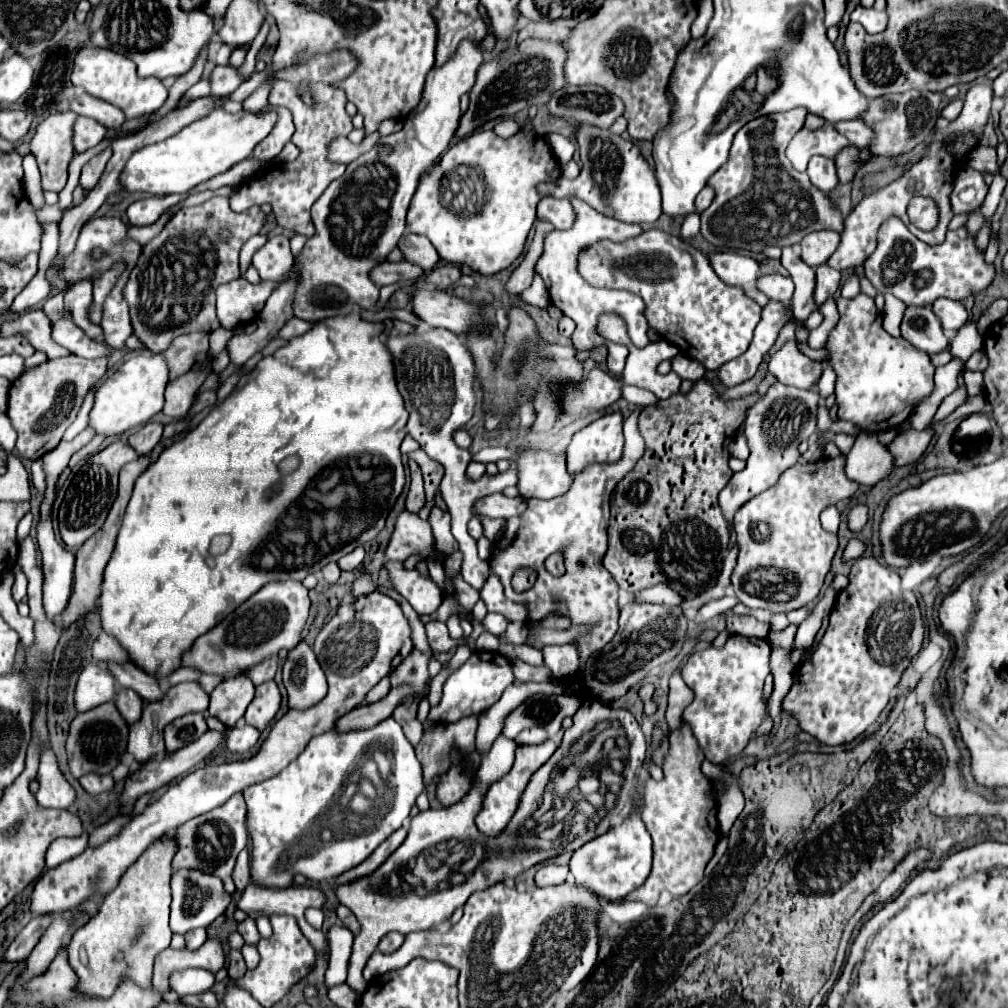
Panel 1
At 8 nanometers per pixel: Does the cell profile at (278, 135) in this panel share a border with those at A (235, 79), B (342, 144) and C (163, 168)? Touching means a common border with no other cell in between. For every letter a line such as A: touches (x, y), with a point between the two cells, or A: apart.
A: apart
B: apart
C: touches (270, 130)

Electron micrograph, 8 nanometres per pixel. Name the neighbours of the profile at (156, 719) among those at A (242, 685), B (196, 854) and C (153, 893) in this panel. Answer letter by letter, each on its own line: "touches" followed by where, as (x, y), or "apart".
A: touches (209, 703)
B: apart
C: apart

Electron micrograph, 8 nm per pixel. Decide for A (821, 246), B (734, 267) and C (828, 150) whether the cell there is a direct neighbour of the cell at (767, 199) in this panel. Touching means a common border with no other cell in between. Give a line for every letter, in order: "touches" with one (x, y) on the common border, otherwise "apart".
A: touches (818, 230)
B: touches (736, 252)
C: touches (786, 154)

